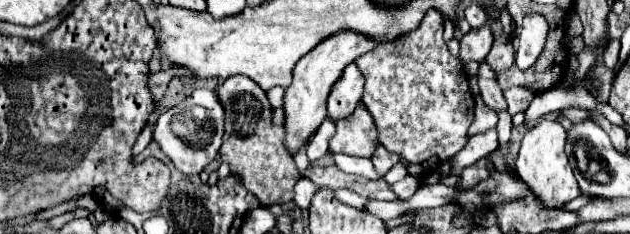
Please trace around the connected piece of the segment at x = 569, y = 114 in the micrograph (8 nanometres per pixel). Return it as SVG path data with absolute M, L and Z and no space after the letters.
M567 108L563 110L562 115L572 122L578 123L588 119L590 112L578 108Z

